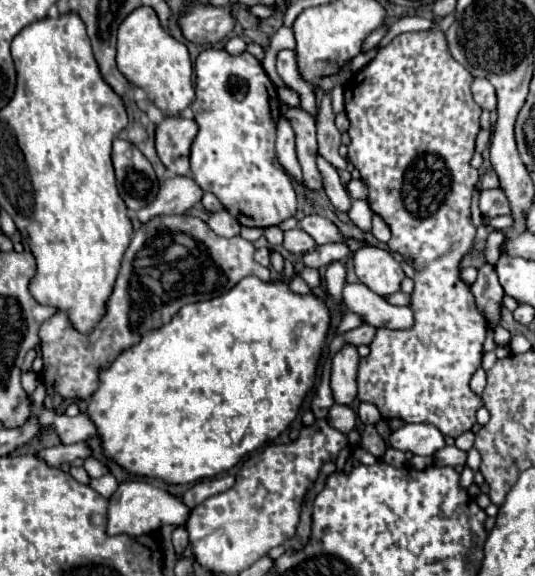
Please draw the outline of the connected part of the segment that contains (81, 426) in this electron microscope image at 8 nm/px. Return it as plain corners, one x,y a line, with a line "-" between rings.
31,406
33,412
39,416
43,426
53,426
63,444
75,444
85,440
87,436
97,436
95,424
87,414
79,414
69,418
65,414
57,414
55,410
45,410
43,406

